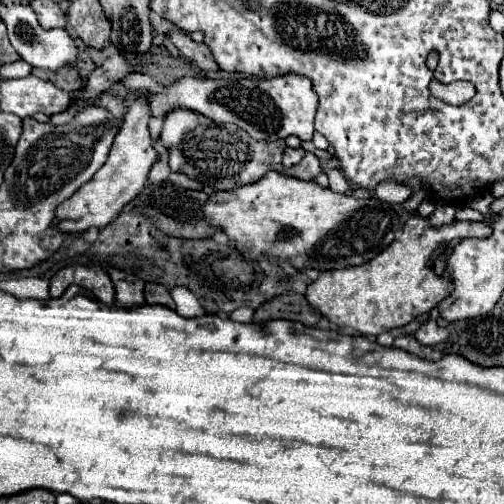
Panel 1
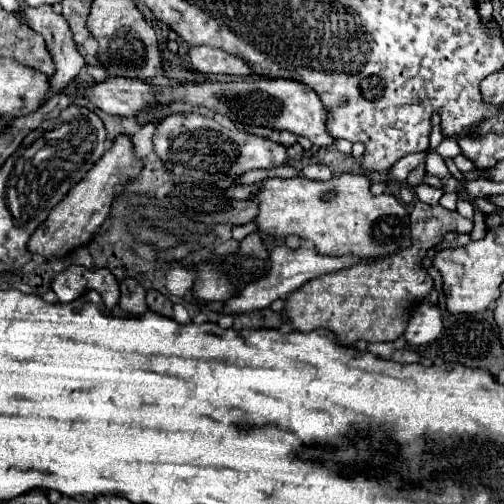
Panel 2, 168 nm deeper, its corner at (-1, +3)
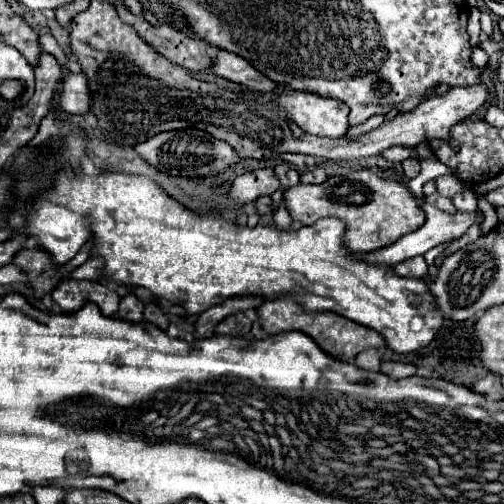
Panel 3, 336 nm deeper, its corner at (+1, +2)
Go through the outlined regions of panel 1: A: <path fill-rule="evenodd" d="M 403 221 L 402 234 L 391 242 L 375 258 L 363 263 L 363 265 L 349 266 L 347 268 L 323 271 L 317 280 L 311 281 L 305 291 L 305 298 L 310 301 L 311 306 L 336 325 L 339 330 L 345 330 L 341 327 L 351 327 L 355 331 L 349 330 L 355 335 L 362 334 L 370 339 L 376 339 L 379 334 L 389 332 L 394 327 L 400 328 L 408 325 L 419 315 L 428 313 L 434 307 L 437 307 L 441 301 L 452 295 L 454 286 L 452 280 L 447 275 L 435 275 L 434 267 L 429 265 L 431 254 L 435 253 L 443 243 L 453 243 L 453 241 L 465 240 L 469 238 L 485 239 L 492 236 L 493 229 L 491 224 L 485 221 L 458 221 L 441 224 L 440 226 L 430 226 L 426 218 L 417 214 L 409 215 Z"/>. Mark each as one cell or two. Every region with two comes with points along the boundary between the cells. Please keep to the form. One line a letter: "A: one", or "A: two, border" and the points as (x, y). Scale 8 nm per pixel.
A: one

